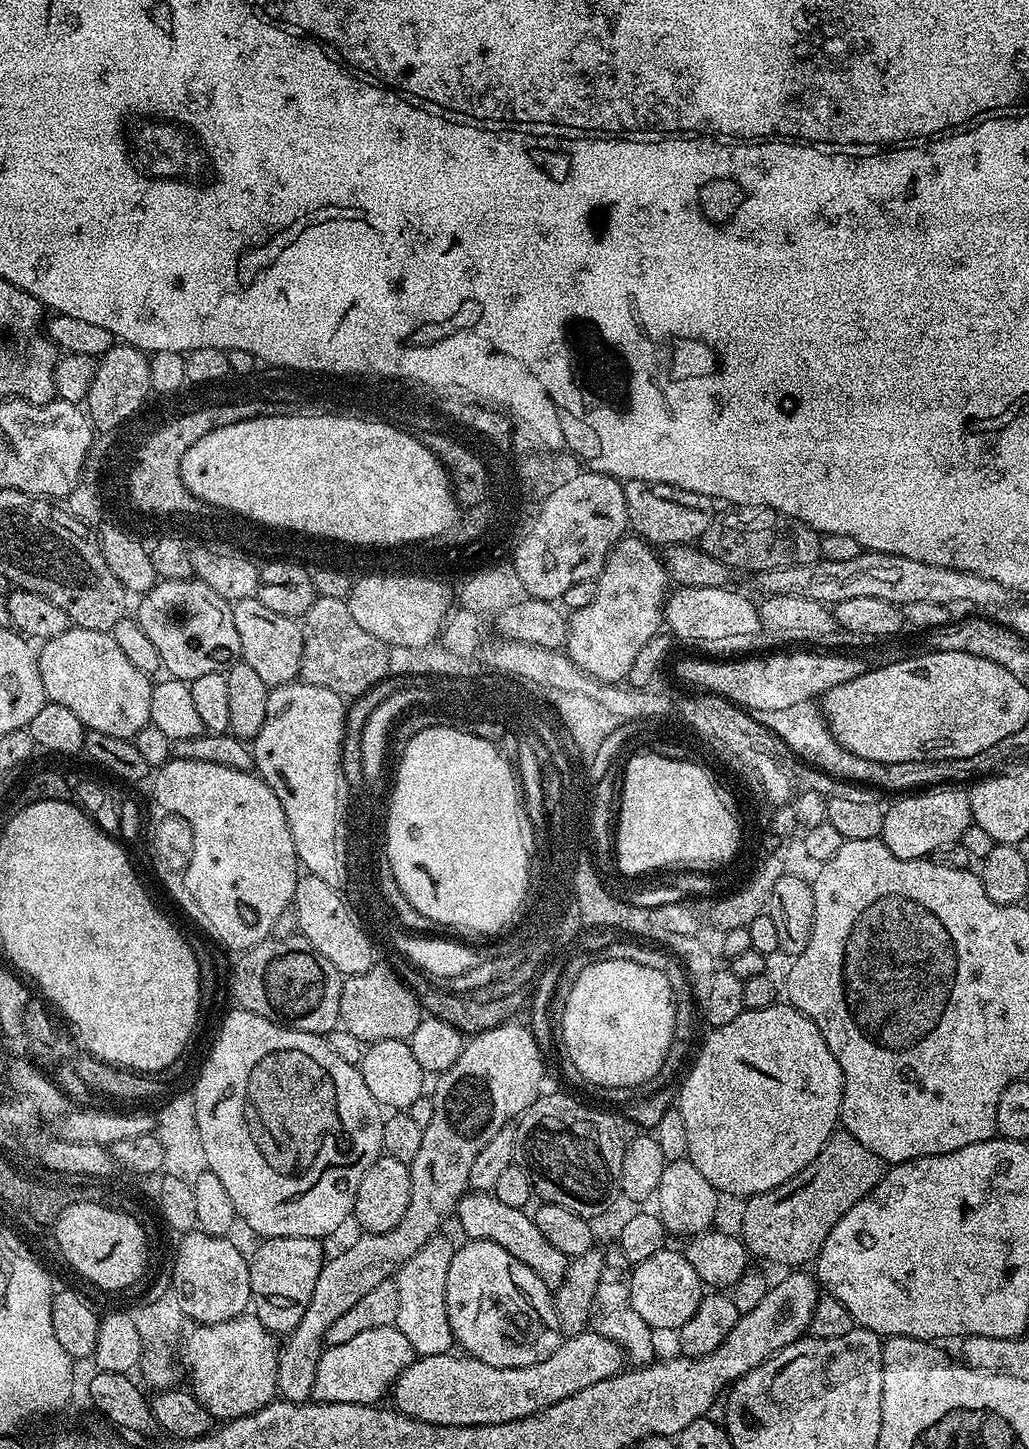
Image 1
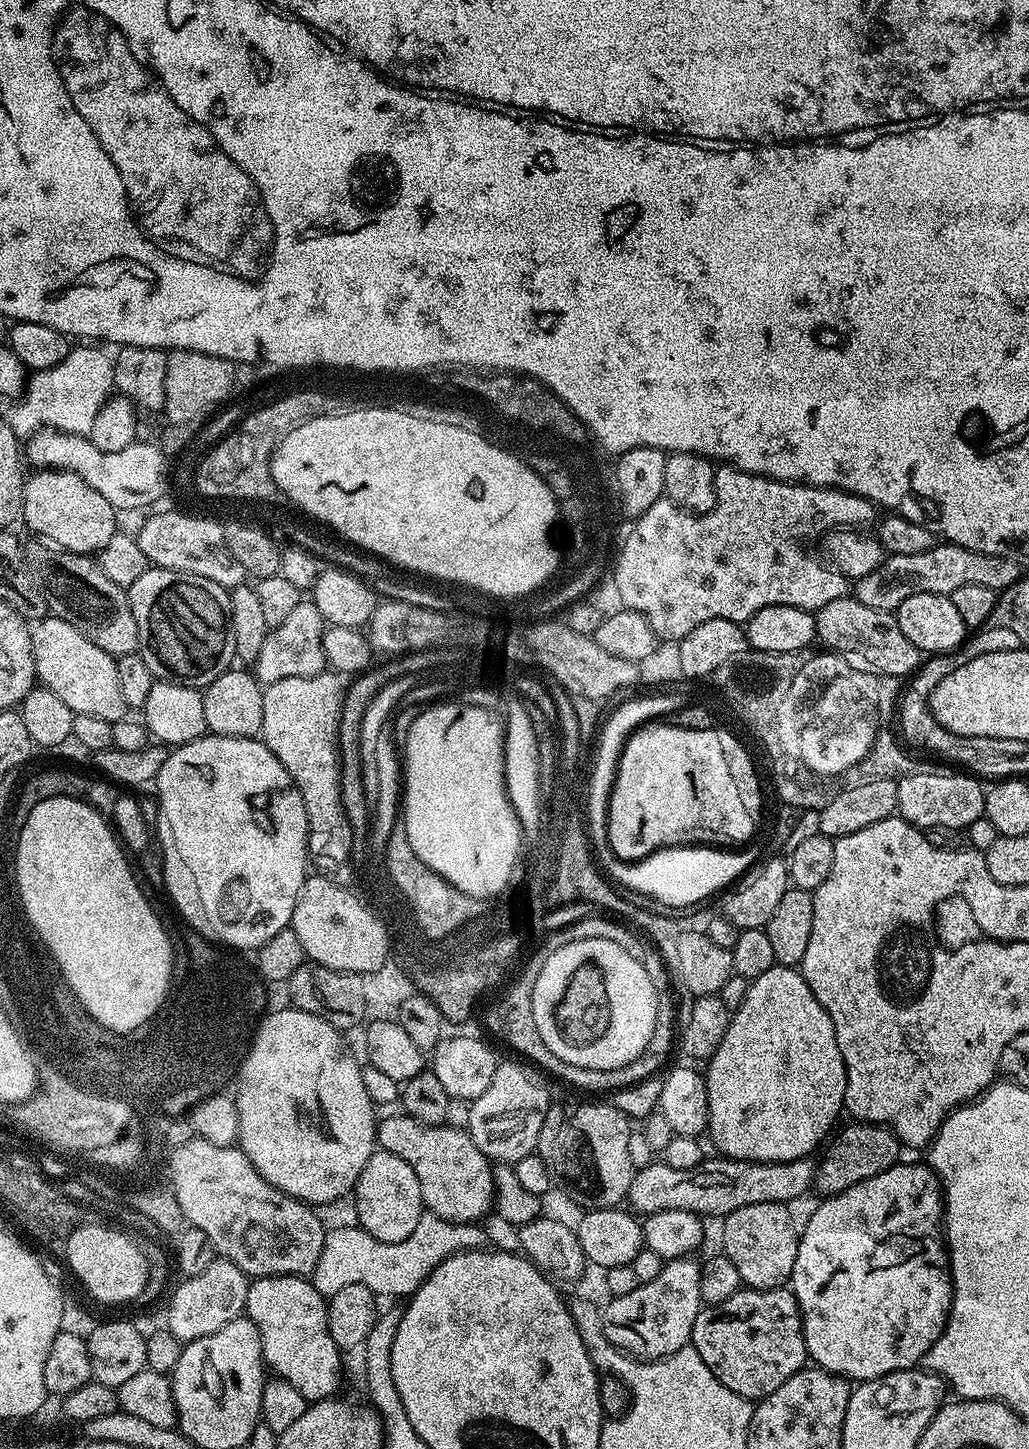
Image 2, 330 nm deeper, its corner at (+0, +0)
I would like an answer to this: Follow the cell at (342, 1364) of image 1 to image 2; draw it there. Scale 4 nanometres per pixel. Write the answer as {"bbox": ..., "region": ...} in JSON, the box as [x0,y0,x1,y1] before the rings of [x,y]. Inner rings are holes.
{"bbox":[244,1276,342,1402],"region":[[[257,1276],[249,1283],[244,1312],[254,1322],[254,1326],[258,1326],[264,1363],[271,1371],[272,1368],[276,1371],[273,1373],[279,1379],[290,1382],[290,1386],[294,1386],[294,1390],[298,1390],[298,1394],[302,1394],[309,1402],[327,1400],[337,1395],[342,1350],[334,1338],[330,1338],[326,1298],[312,1285],[311,1279],[303,1276]]]}

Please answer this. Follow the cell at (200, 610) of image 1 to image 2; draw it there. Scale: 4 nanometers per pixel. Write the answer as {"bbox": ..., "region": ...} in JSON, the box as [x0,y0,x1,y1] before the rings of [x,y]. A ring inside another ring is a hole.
{"bbox":[127,566,236,690],"region":[[[155,566],[148,567],[142,578],[138,578],[138,582],[127,589],[134,622],[138,622],[138,651],[157,680],[169,680],[171,684],[203,690],[210,682],[214,682],[214,678],[233,667],[236,647],[228,593],[229,589],[218,586],[218,582],[210,582],[210,578],[198,578],[189,572],[175,572]]]}

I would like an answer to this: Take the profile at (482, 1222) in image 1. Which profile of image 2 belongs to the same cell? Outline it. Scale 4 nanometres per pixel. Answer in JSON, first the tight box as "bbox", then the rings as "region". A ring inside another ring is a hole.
{"bbox":[376,1114,494,1224],"region":[[[407,1114],[400,1116],[388,1116],[379,1121],[376,1130],[377,1145],[383,1151],[390,1154],[398,1154],[406,1166],[418,1174],[418,1186],[422,1186],[422,1198],[424,1207],[438,1218],[446,1218],[451,1224],[470,1224],[483,1221],[487,1212],[494,1208],[494,1193],[492,1191],[492,1169],[487,1156],[474,1146],[474,1142],[468,1137],[467,1131],[462,1128],[449,1128],[447,1126],[421,1126],[414,1117]]]}

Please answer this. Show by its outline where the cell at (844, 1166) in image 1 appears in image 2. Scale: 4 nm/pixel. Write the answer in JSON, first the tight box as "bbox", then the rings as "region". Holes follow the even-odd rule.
{"bbox":[814,1122,902,1197],"region":[[[852,1122],[849,1125],[849,1128],[842,1129],[843,1127],[841,1127],[839,1129],[841,1132],[840,1137],[836,1140],[836,1145],[825,1154],[824,1161],[819,1161],[814,1188],[815,1191],[821,1192],[819,1194],[821,1197],[837,1196],[840,1192],[844,1192],[850,1186],[862,1182],[866,1178],[874,1178],[878,1174],[890,1170],[901,1159],[902,1145],[900,1139],[889,1128],[885,1128],[882,1124],[865,1124],[863,1122]]]}

